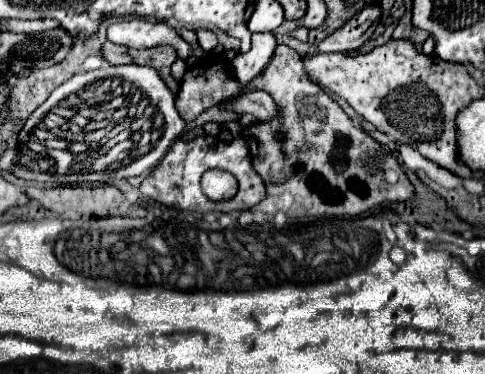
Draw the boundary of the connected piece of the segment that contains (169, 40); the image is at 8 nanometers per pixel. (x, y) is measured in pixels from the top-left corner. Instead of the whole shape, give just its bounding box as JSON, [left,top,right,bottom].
[108,19,182,49]

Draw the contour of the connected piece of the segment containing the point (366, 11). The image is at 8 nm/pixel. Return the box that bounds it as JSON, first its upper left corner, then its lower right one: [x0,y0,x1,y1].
[318,5,380,53]

